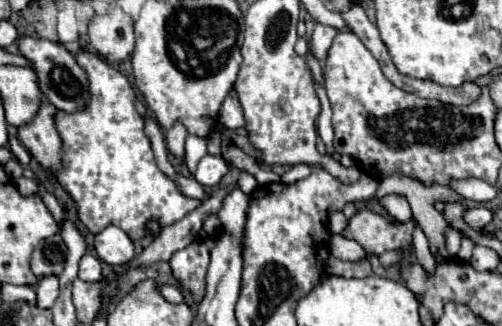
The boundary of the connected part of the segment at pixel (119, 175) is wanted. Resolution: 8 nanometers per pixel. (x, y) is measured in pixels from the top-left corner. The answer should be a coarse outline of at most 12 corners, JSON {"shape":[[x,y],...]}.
{"shape":[[81,50],[91,100],[57,112],[59,184],[131,240],[201,200],[157,168],[129,80]]}

